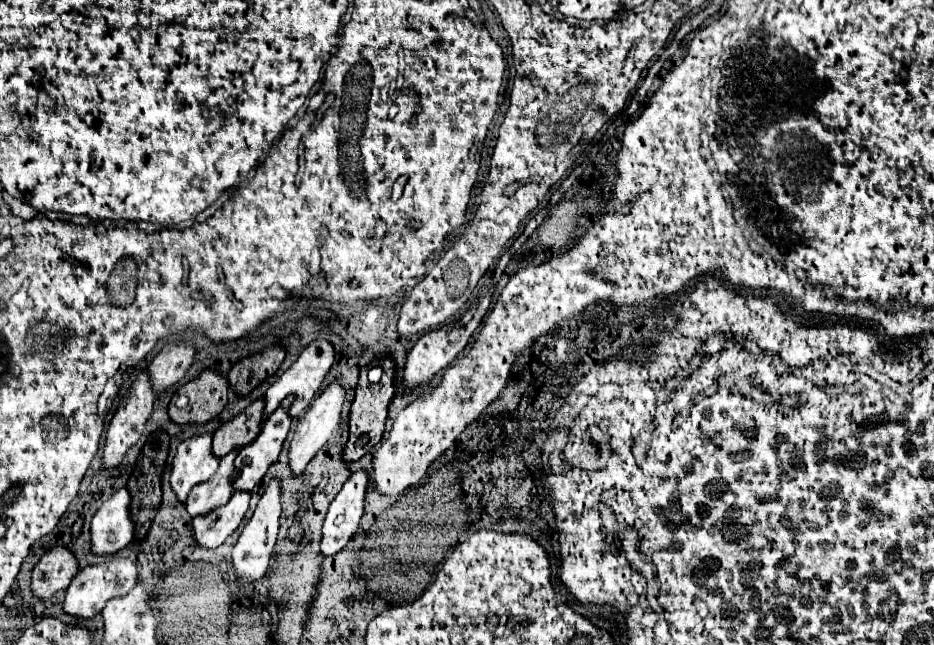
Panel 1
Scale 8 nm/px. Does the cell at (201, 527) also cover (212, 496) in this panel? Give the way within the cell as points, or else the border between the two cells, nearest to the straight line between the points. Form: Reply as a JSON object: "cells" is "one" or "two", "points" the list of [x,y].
{"cells":"two","points":[[192,519],[211,515],[217,508],[225,506],[233,497],[234,491]]}

